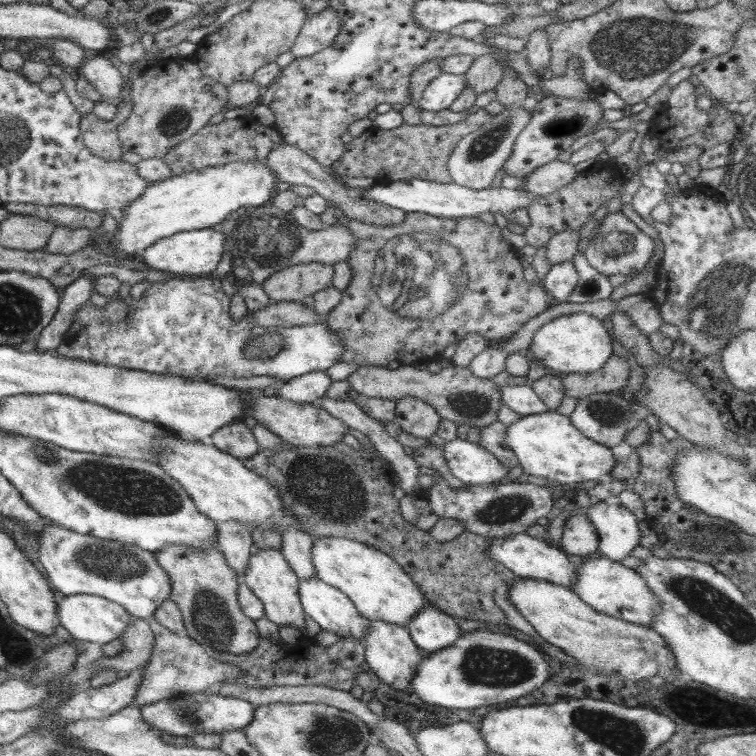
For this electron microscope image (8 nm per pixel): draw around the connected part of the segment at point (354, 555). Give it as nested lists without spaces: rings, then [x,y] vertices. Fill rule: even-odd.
[[[350,538],[314,539],[312,562],[316,576],[350,598],[358,613],[369,620],[388,621],[406,627],[409,620],[429,605],[412,577],[388,554]]]

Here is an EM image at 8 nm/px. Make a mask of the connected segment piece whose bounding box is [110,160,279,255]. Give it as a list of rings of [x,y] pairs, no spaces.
[[[239,160],[222,166],[207,166],[155,181],[138,198],[121,209],[122,220],[118,234],[110,240],[110,246],[114,251],[121,250],[124,254],[135,255],[162,237],[212,228],[230,218],[230,213],[240,206],[256,208],[269,204],[268,199],[275,196],[278,182],[275,172],[261,160]]]

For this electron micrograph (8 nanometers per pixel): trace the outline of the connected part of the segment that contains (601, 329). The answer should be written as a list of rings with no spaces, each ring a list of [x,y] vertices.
[[[568,314],[550,320],[534,334],[526,354],[547,367],[552,373],[590,373],[602,368],[613,356],[613,344],[603,322],[585,314]]]

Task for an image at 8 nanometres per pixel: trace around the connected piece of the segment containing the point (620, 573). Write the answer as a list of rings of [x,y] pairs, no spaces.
[[[599,556],[590,559],[577,567],[576,582],[570,590],[582,599],[592,609],[608,616],[634,624],[649,626],[659,611],[659,600],[650,594],[648,585],[642,575],[635,569],[628,568],[622,563],[614,562]]]

